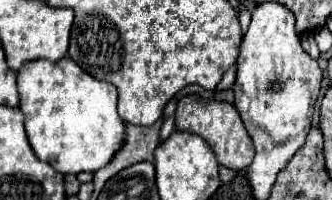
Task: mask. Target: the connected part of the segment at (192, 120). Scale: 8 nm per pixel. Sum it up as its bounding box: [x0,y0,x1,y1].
[175,96,255,172]

